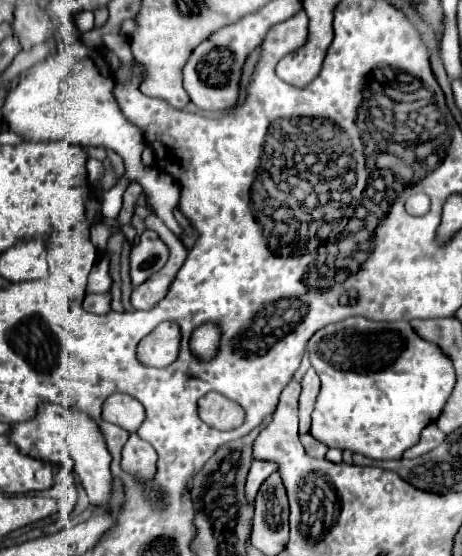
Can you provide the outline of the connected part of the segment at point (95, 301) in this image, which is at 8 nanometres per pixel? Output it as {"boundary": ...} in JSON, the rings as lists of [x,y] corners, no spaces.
{"boundary":[[[87,294],[83,300],[83,308],[93,314],[107,314],[111,310],[111,296],[105,294]]]}

